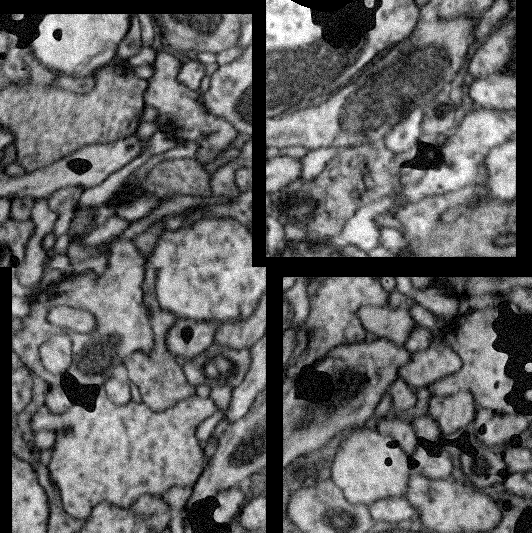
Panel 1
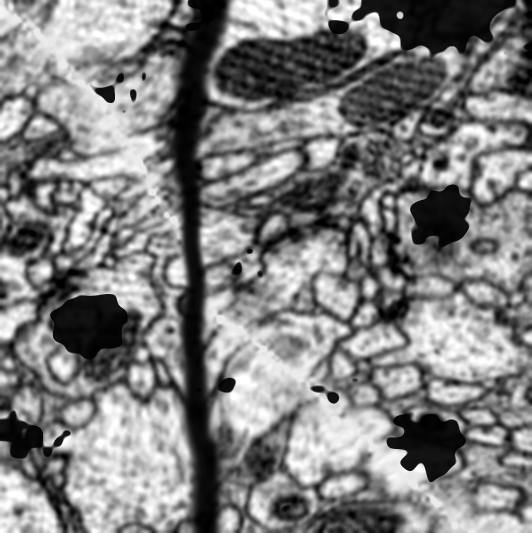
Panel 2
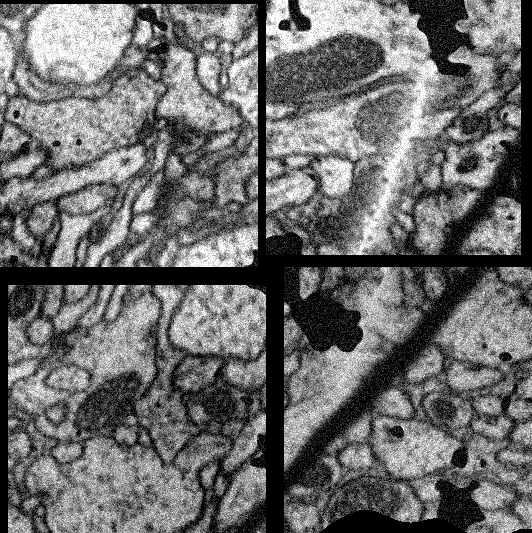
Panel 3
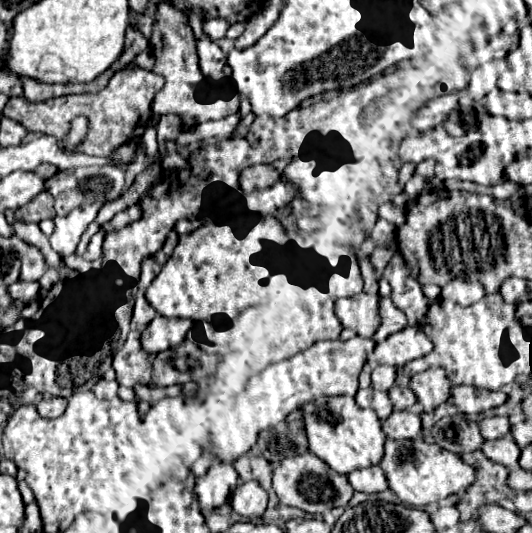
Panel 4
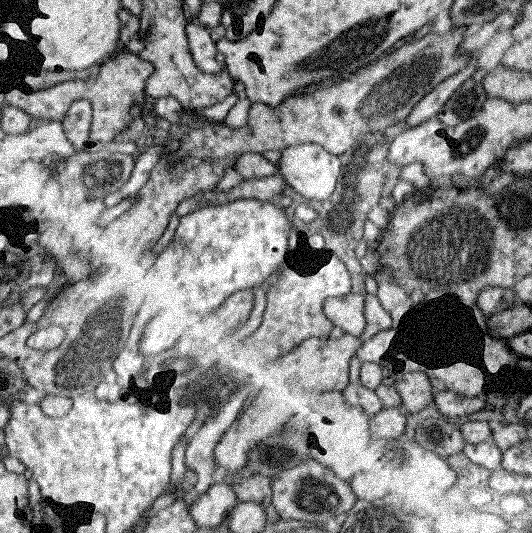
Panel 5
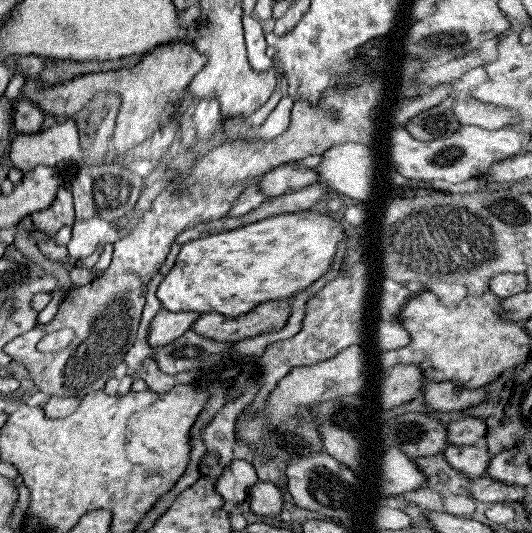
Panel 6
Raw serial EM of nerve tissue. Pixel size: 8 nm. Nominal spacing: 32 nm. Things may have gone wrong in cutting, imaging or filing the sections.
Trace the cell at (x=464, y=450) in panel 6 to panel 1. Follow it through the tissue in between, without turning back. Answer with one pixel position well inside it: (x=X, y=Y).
(x=528, y=485)

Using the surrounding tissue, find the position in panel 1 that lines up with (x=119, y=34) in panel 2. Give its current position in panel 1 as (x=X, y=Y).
(x=82, y=51)

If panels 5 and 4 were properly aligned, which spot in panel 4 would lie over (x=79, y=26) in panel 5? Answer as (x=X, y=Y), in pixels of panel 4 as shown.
(x=85, y=40)

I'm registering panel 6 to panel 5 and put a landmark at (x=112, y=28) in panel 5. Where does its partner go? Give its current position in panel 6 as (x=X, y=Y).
(x=164, y=15)

